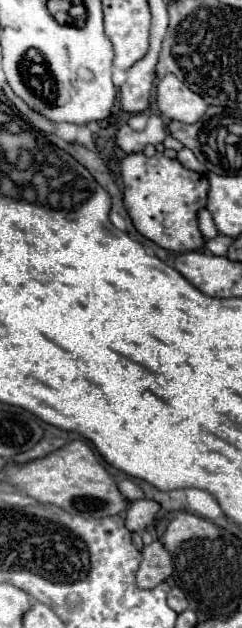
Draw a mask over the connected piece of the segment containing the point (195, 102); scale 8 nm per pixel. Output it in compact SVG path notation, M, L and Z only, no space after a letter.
M167 74L157 84L157 106L167 120L195 124L207 110L207 102L191 92L175 74Z

